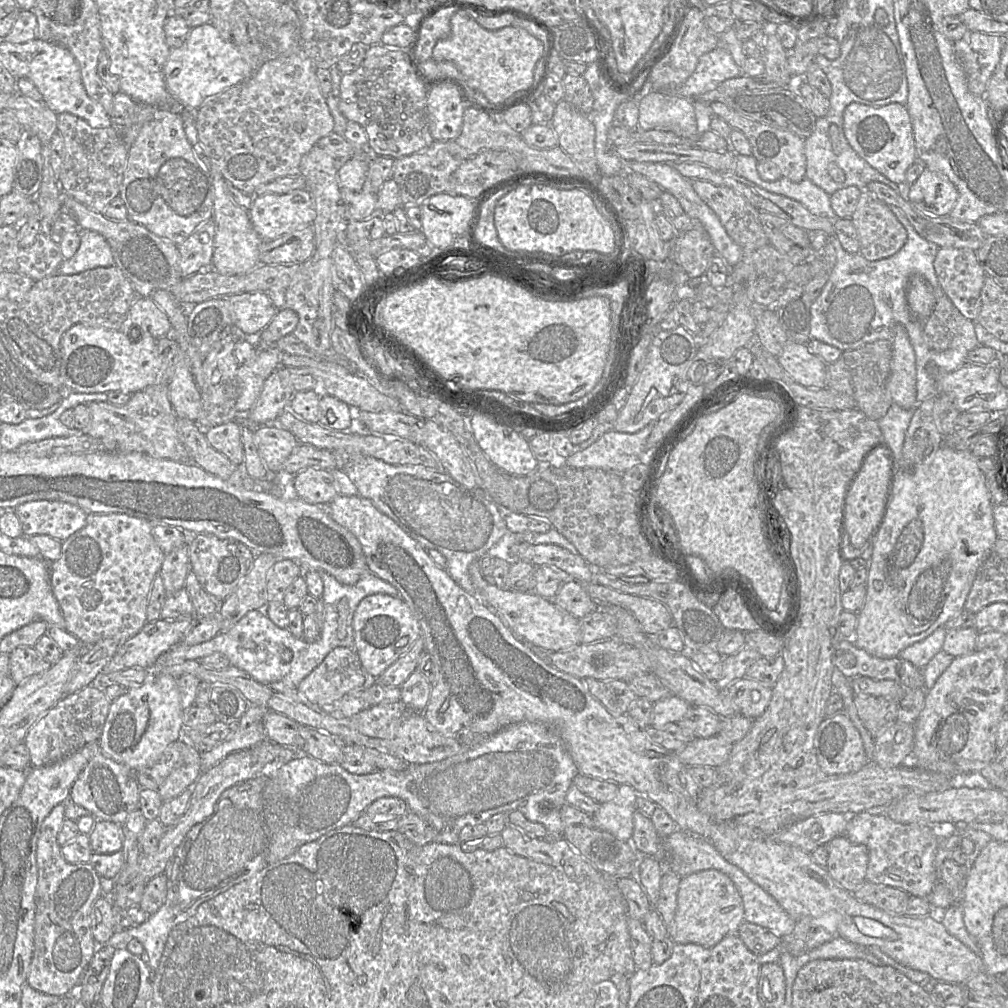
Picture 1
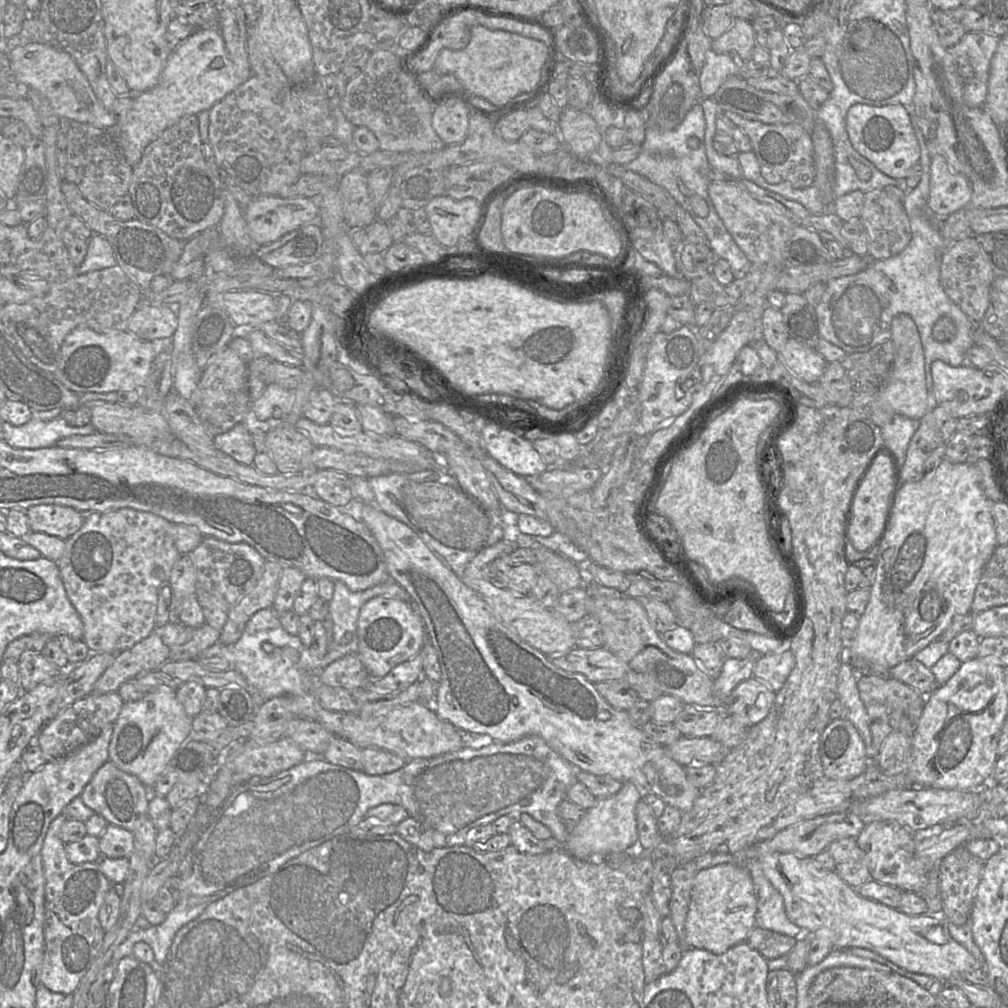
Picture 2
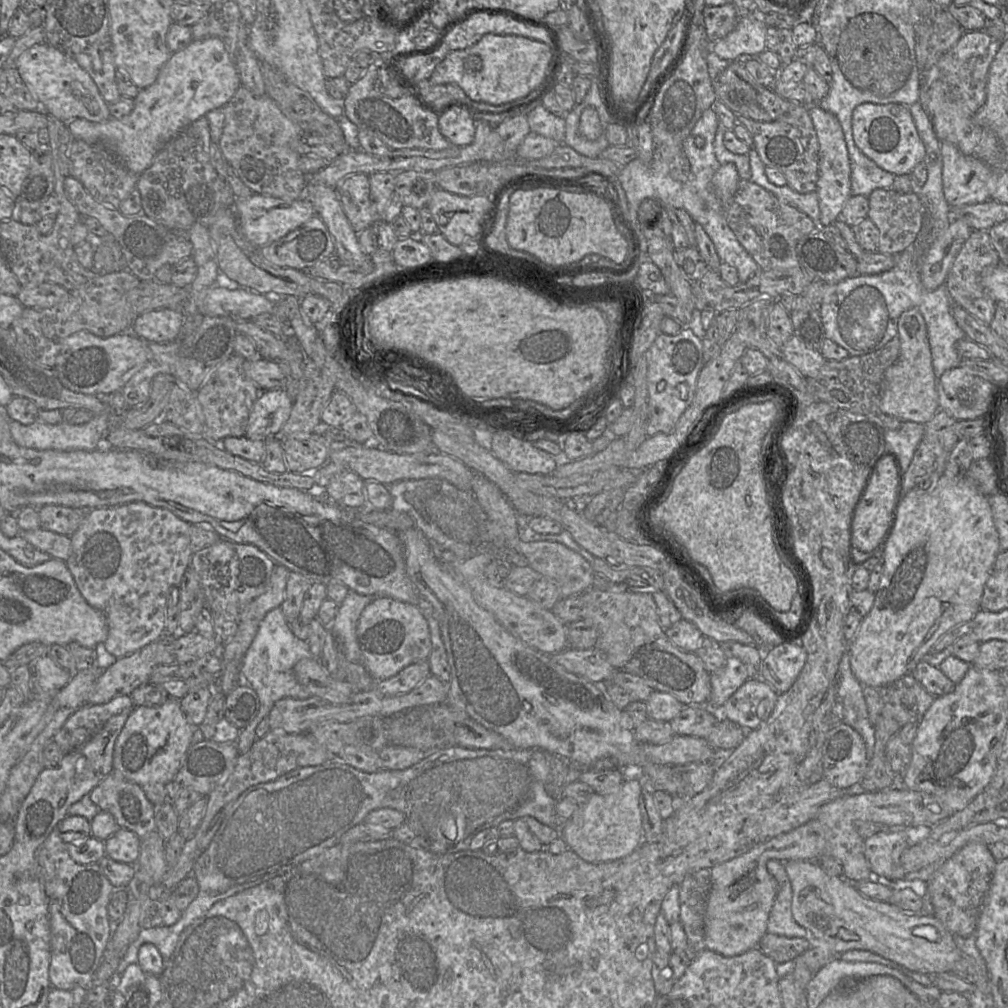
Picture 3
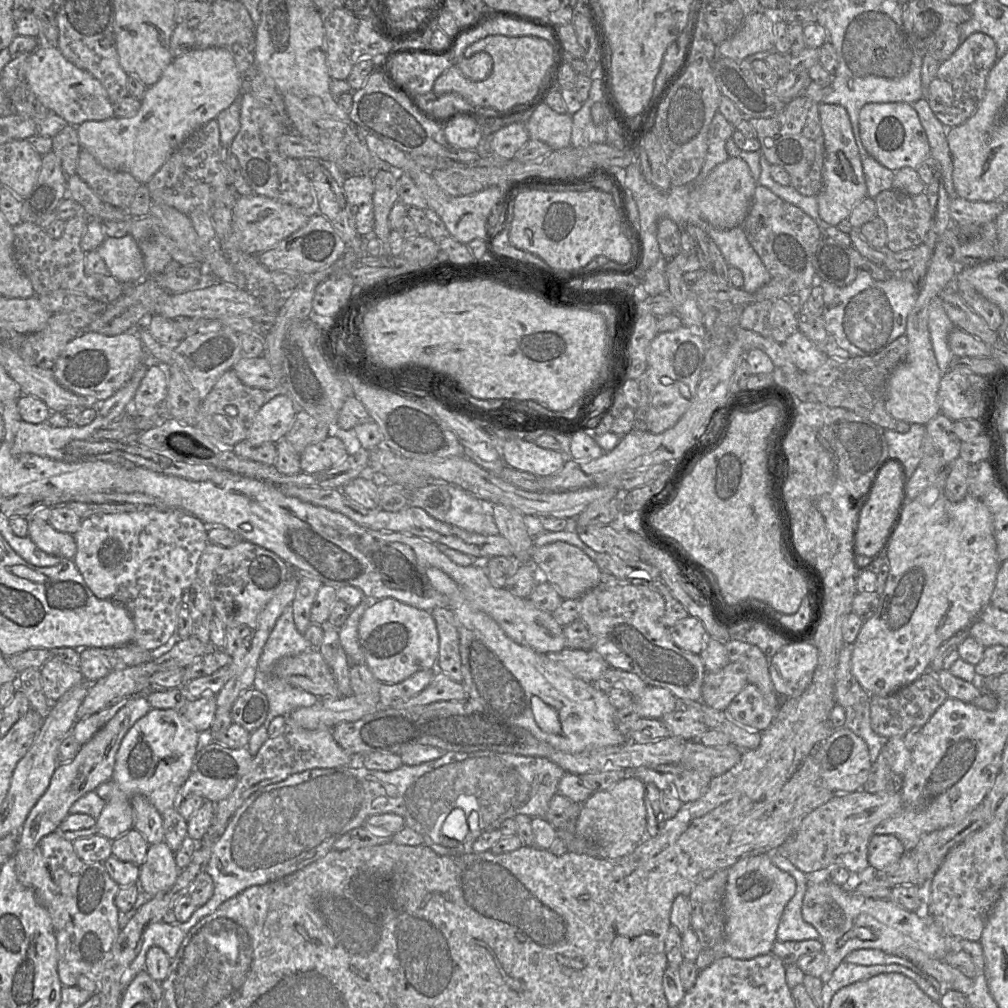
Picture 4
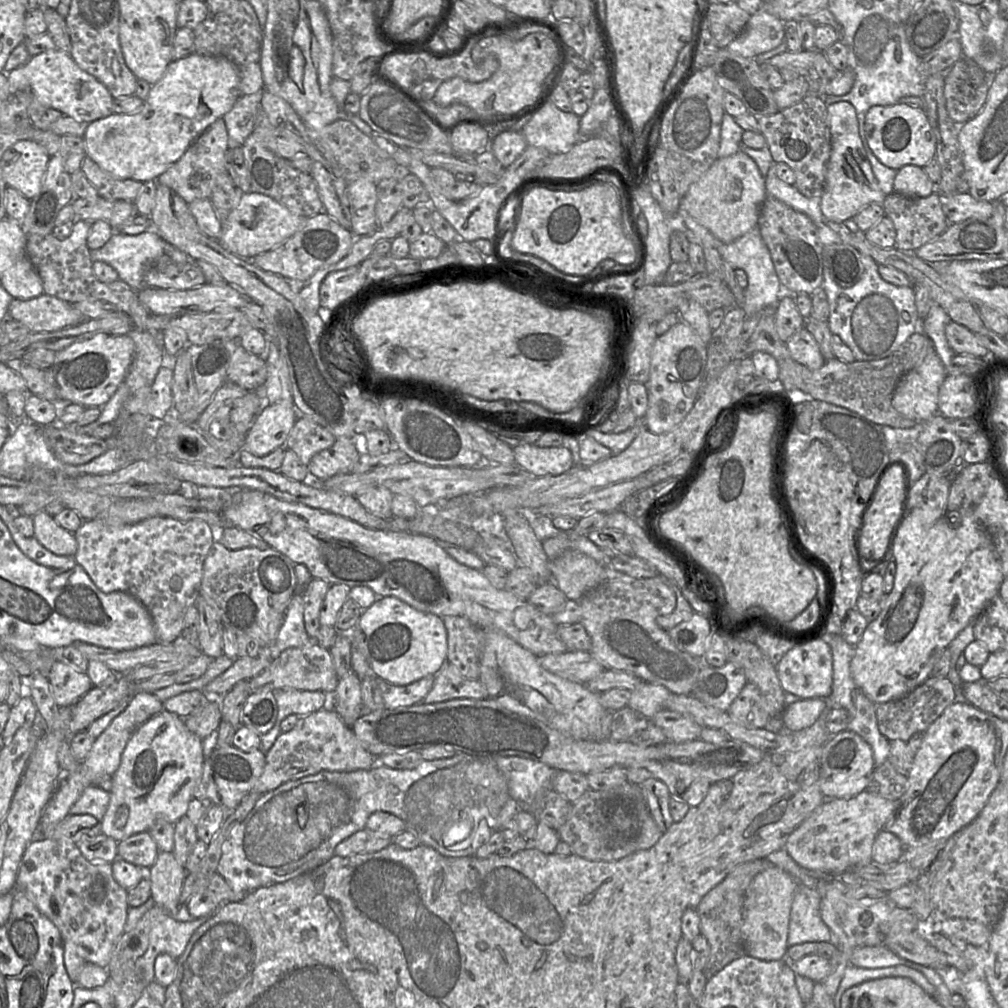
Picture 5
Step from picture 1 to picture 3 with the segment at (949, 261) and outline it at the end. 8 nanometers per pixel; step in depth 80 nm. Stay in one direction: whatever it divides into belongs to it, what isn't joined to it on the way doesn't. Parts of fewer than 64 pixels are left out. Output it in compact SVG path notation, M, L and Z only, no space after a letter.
M973 230L956 256L948 273L945 285L953 303L960 305L983 324L990 325L996 311L996 302L981 285L981 272L987 267L1000 265L998 253L994 249L988 230Z

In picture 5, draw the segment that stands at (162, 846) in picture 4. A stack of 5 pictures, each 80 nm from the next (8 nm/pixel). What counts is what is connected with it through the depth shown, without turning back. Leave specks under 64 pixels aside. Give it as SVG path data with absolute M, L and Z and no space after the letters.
M160 851L155 863L146 870L146 877L151 883L151 899L165 909L172 917L179 906L181 891L186 876L184 866L180 865L173 852Z

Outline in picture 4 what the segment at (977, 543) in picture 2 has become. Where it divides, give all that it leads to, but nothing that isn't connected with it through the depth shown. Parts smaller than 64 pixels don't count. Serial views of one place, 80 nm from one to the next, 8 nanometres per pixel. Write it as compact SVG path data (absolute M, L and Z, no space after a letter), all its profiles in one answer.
M969 494L959 502L951 502L942 495L931 506L910 501L887 557L890 572L879 608L863 623L852 645L852 673L870 696L890 695L927 672L938 648L959 631L968 629L991 603L1001 565L991 515L981 499Z

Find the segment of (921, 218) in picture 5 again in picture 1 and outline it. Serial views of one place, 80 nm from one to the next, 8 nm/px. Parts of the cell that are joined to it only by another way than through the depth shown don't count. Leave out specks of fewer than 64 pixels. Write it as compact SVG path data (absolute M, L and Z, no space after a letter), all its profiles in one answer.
M862 190L850 220L858 235L858 253L869 261L888 258L906 243L906 229L890 206L870 191Z

